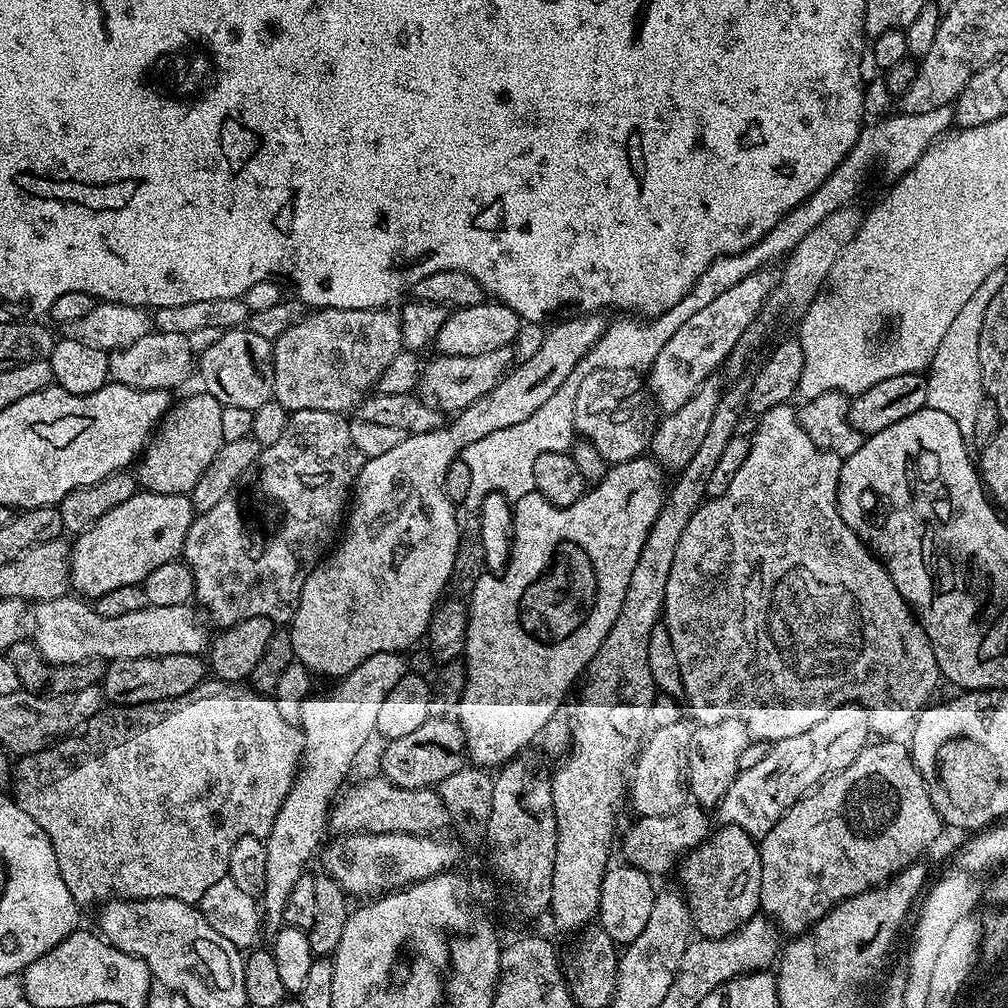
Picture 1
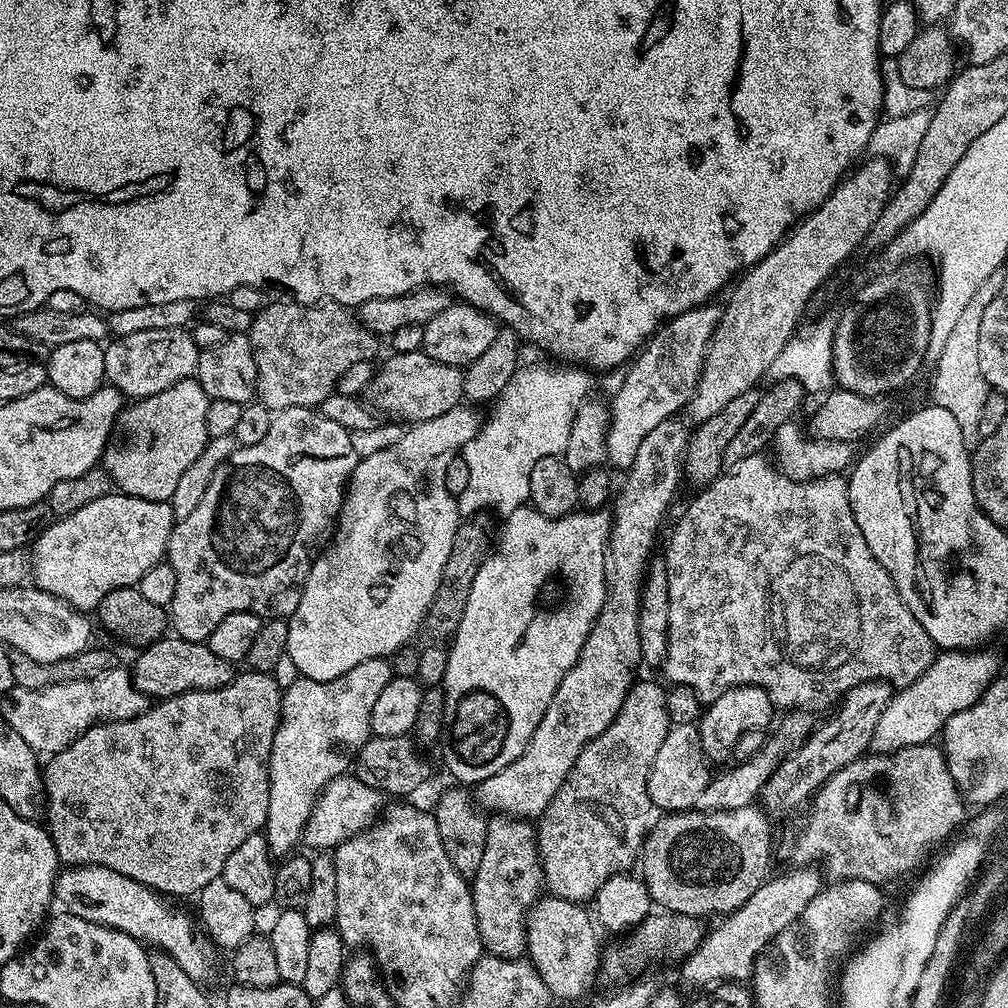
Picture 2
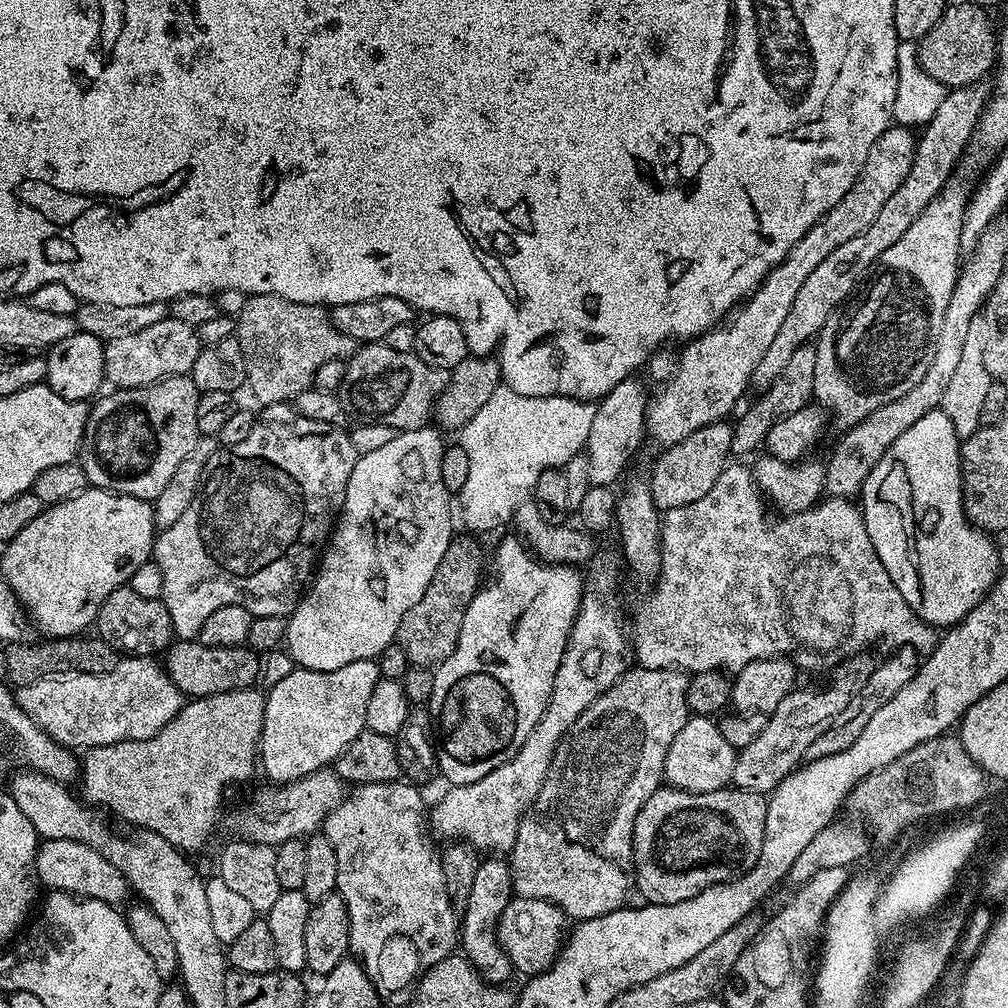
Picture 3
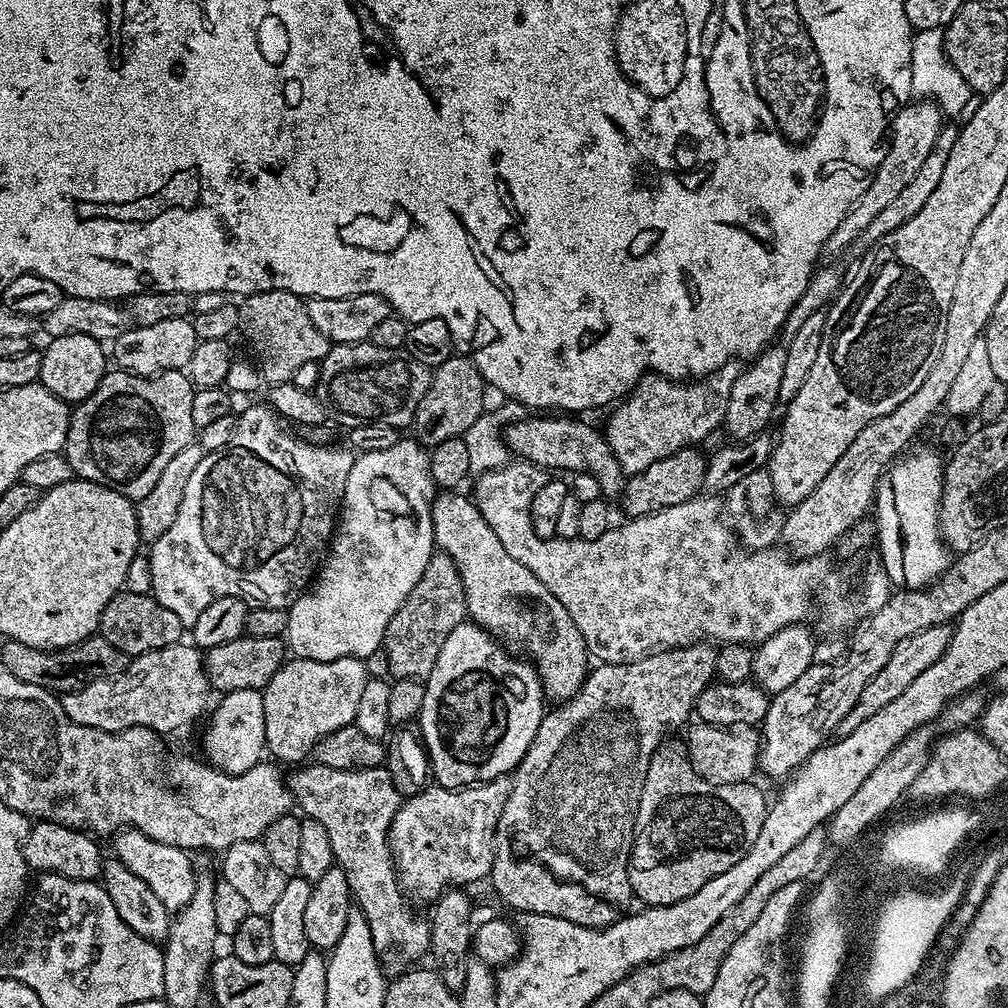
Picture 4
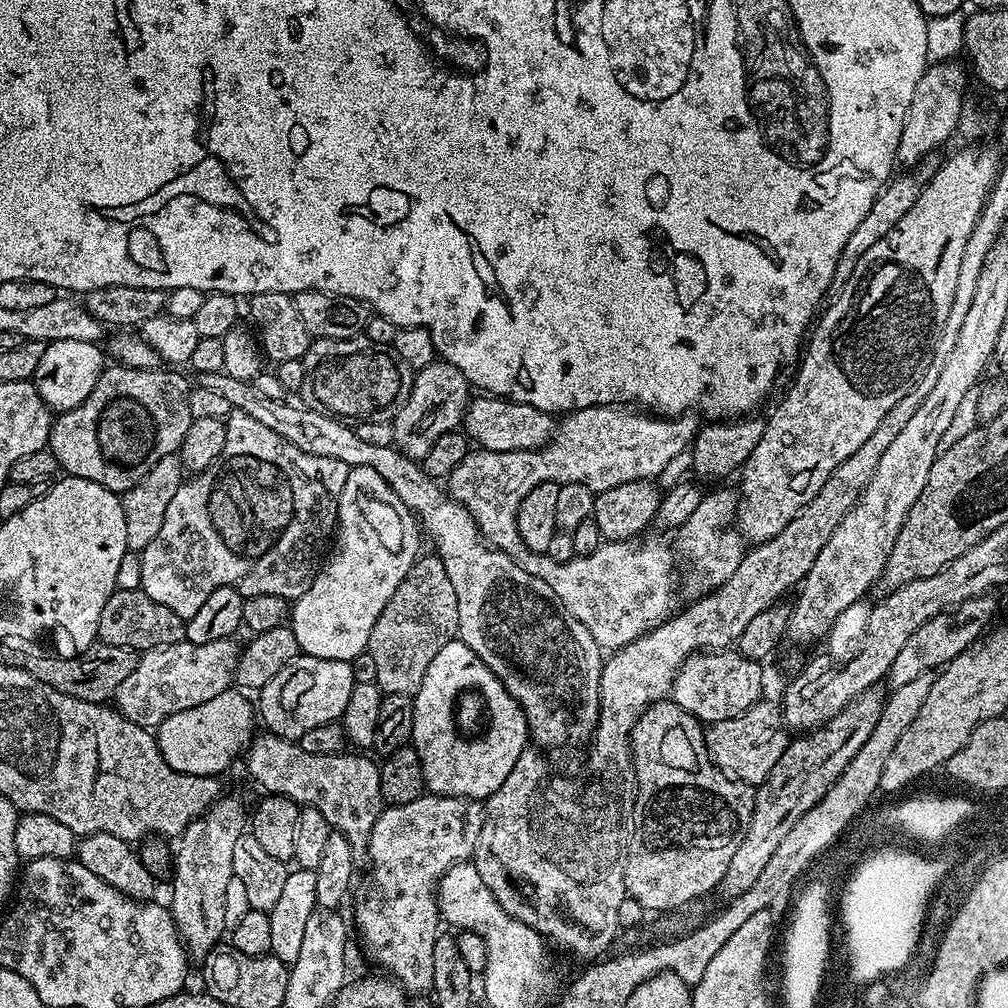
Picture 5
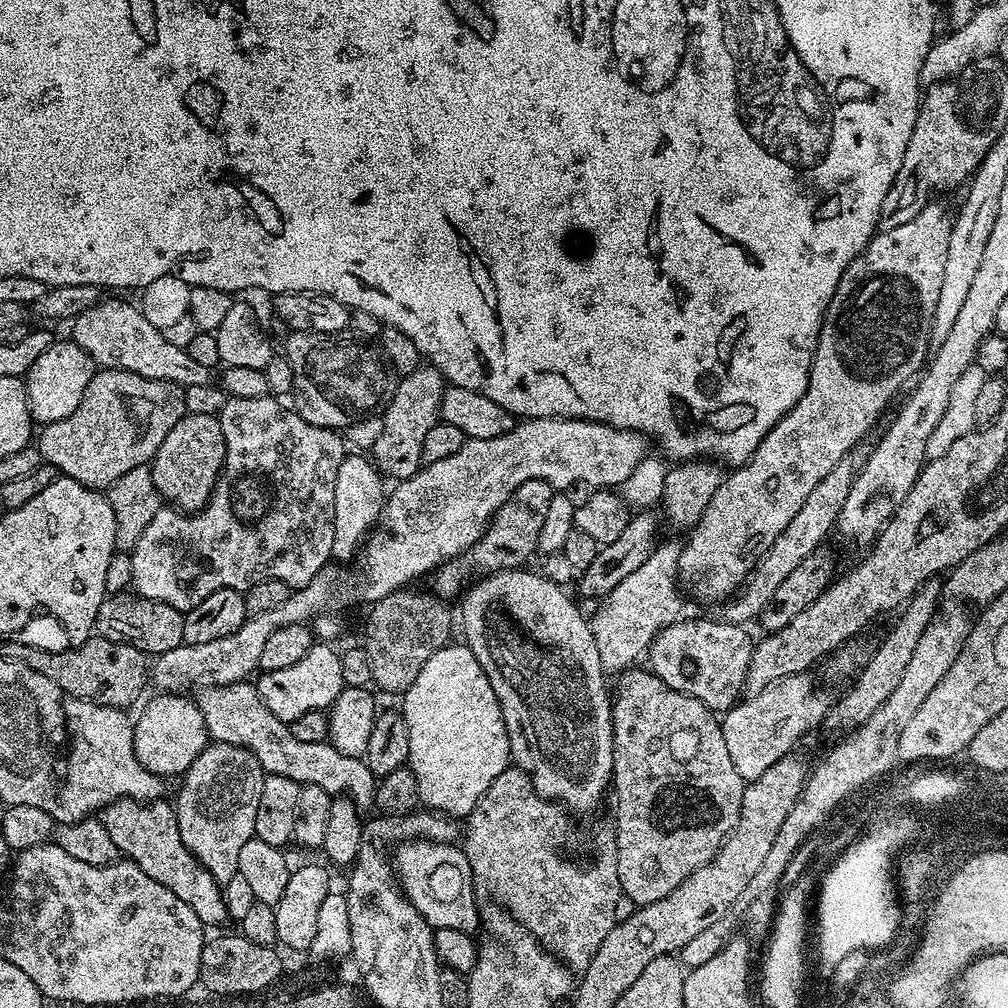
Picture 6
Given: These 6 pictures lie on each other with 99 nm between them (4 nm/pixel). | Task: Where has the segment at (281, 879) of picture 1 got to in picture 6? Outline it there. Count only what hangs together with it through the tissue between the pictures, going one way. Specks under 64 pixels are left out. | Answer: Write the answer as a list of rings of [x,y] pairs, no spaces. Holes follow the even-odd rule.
[[[328,642],[313,643],[310,654],[294,662],[294,666],[259,673],[260,680],[255,681],[255,686],[262,702],[270,706],[270,714],[282,721],[291,722],[294,718],[302,718],[302,714],[322,712],[332,707],[332,703],[346,686],[342,678],[340,652],[332,647]]]

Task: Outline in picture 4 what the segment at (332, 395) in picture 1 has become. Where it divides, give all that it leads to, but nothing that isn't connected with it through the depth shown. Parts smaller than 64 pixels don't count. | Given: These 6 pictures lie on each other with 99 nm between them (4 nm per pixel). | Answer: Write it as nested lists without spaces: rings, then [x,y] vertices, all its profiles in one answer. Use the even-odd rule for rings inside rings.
[[[270,290],[269,292],[249,292],[243,297],[244,301],[238,304],[239,335],[244,335],[246,343],[252,347],[251,359],[260,370],[261,381],[265,385],[287,384],[291,381],[294,370],[299,370],[306,362],[319,362],[328,353],[330,341],[323,336],[310,322],[307,303],[301,297],[283,292]]]

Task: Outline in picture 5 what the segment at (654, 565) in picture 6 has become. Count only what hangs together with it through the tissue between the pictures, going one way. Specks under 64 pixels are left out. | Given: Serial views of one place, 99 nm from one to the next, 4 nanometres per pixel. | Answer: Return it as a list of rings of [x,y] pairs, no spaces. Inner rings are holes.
[[[720,486],[717,492],[709,491],[698,502],[694,514],[681,526],[675,529],[676,544],[674,543],[674,552],[681,561],[688,560],[688,569],[682,572],[682,588],[689,592],[689,597],[699,598],[708,595],[709,592],[722,586],[734,570],[742,562],[746,551],[746,541],[739,531],[733,527],[736,505],[738,503],[737,493],[730,489]]]

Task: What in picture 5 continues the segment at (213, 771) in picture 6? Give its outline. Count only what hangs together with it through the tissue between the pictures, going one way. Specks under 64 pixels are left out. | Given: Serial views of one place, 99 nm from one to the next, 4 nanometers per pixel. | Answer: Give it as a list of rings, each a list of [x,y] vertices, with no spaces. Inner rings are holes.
[[[221,795],[216,803],[203,812],[186,830],[180,833],[177,847],[174,852],[174,867],[171,869],[172,876],[172,904],[170,911],[176,929],[180,935],[180,940],[191,959],[196,962],[203,962],[206,954],[221,943],[226,936],[226,885],[232,877],[232,867],[234,866],[234,846],[238,838],[246,832],[246,808],[239,804],[232,796]]]

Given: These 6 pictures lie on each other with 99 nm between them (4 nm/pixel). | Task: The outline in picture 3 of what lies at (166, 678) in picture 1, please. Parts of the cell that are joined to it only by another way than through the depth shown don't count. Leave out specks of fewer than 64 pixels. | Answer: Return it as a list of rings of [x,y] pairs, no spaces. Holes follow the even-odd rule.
[[[199,639],[181,640],[167,649],[162,663],[168,677],[178,686],[185,697],[213,696],[219,692],[229,692],[239,688],[253,687],[261,679],[262,660],[247,646],[238,648],[211,648]]]

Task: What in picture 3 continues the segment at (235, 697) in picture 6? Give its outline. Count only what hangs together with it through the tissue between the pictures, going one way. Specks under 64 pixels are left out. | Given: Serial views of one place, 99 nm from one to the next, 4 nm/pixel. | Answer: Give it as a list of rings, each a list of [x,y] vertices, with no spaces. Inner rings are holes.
[[[403,779],[394,782],[370,782],[369,784],[357,784],[345,795],[344,801],[324,819],[322,834],[334,846],[334,854],[338,857],[338,882],[336,891],[340,893],[342,902],[346,902],[346,914],[350,918],[350,942],[348,947],[351,955],[360,961],[364,967],[364,973],[370,978],[381,997],[388,998],[395,992],[404,992],[417,983],[418,977],[431,970],[438,962],[453,955],[457,951],[460,938],[461,917],[458,915],[457,905],[446,894],[446,878],[442,874],[438,848],[432,845],[433,837],[430,835],[429,825],[426,823],[426,804],[420,797],[421,789],[411,782]]]

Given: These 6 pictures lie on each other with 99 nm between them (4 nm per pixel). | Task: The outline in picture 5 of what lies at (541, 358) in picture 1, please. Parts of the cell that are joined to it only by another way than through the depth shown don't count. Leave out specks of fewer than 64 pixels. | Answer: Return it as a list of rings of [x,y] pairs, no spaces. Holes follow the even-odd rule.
[[[370,466],[348,469],[346,486],[342,486],[338,502],[334,543],[323,561],[322,570],[310,582],[306,594],[299,596],[290,608],[290,627],[294,638],[298,638],[303,655],[351,662],[355,656],[366,651],[370,632],[382,614],[383,607],[421,555],[420,532],[422,536],[417,517],[408,511],[402,498],[390,490],[386,478],[370,470]]]

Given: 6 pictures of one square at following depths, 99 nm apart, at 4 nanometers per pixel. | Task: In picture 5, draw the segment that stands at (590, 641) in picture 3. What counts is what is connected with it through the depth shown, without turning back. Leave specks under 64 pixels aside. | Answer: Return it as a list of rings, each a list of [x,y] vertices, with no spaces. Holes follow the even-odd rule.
[[[425,794],[414,798],[414,802],[405,804],[394,804],[385,807],[380,813],[378,822],[374,822],[374,830],[370,830],[370,838],[366,855],[368,855],[368,864],[372,867],[372,873],[368,876],[368,885],[364,888],[364,897],[360,900],[360,932],[364,935],[364,940],[368,943],[368,952],[372,955],[372,960],[376,964],[381,964],[385,968],[387,975],[396,983],[404,987],[405,992],[415,994],[415,992],[431,993],[432,983],[434,982],[434,942],[436,937],[442,932],[442,917],[440,915],[440,905],[438,903],[438,889],[441,880],[450,866],[463,864],[471,861],[476,854],[476,843],[482,834],[484,825],[484,804],[478,800],[471,800],[465,796],[438,796],[435,794]]]

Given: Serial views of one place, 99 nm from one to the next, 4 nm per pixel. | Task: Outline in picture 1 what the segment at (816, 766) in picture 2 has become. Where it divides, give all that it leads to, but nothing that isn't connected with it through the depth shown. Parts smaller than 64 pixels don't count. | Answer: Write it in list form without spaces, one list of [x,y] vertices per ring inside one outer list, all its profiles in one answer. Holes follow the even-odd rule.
[[[843,704],[822,722],[810,726],[798,738],[782,738],[769,747],[766,758],[750,770],[740,770],[715,809],[721,825],[733,824],[746,830],[753,838],[763,838],[797,802],[829,776],[838,774],[862,754],[873,735],[872,717],[862,704]]]

